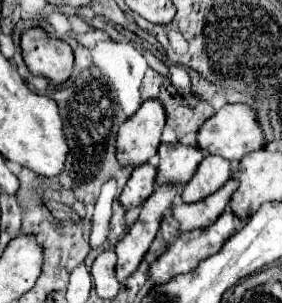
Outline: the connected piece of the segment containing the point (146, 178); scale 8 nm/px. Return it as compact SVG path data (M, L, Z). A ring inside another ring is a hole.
M150 163L138 165L132 171L132 175L120 195L120 203L124 205L124 209L132 209L134 205L148 199L154 191L154 183L156 183L156 167Z

